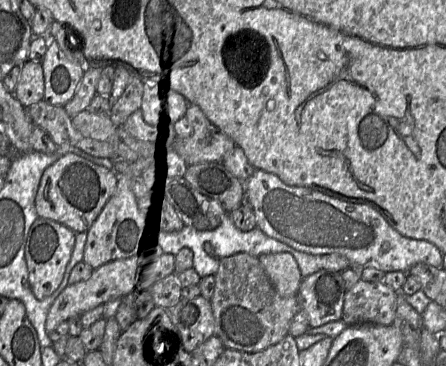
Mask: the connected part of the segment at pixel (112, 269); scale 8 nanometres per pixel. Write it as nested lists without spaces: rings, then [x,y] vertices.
[[[143,246],[129,256],[107,262],[93,269],[88,279],[75,284],[68,284],[49,309],[45,322],[47,334],[53,331],[61,322],[67,321],[75,314],[81,315],[98,305],[104,305],[114,298],[120,298],[128,288],[140,283],[144,276],[166,256],[165,252],[157,246]]]

